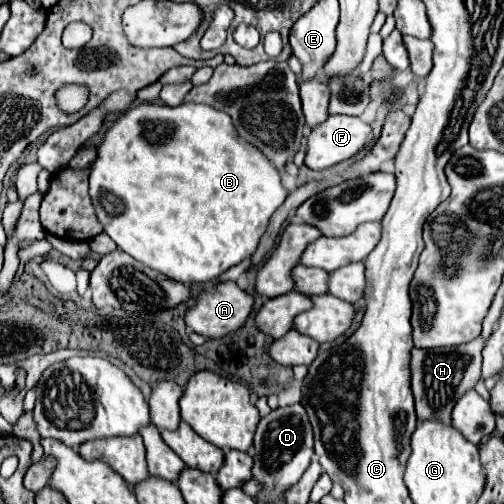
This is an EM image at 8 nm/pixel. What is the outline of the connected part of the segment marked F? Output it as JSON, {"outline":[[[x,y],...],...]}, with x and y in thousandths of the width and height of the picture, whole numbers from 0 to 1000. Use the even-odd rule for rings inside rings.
{"outline":[[[655,230],[611,270],[607,329],[647,337],[702,313],[738,278],[738,254],[702,230]]]}

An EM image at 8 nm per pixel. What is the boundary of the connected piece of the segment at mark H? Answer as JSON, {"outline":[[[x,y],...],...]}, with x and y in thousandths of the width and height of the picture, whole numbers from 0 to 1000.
{"outline":[[[944,671],[929,683],[905,690],[861,690],[861,694],[817,694],[817,774],[825,794],[829,833],[873,833],[893,841],[897,810],[905,794],[944,766],[952,754],[952,722],[956,722],[956,690],[964,675]]]}

